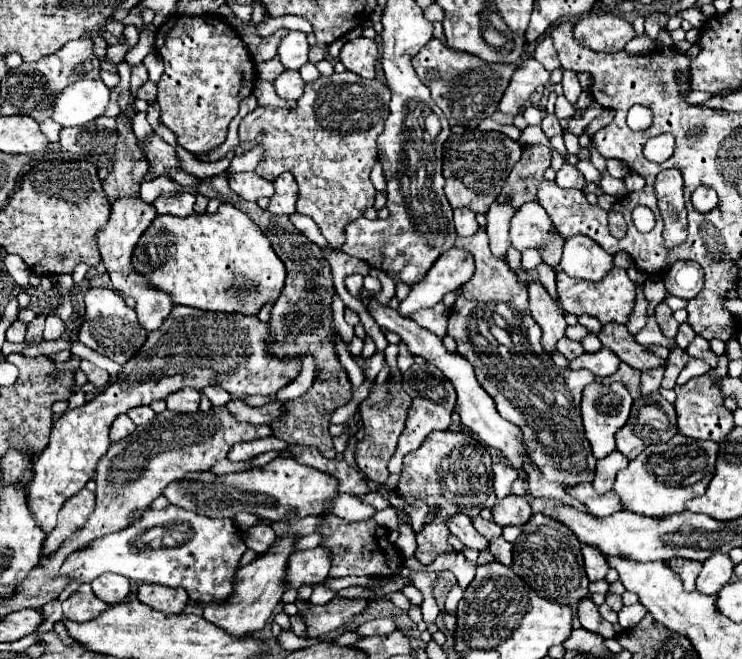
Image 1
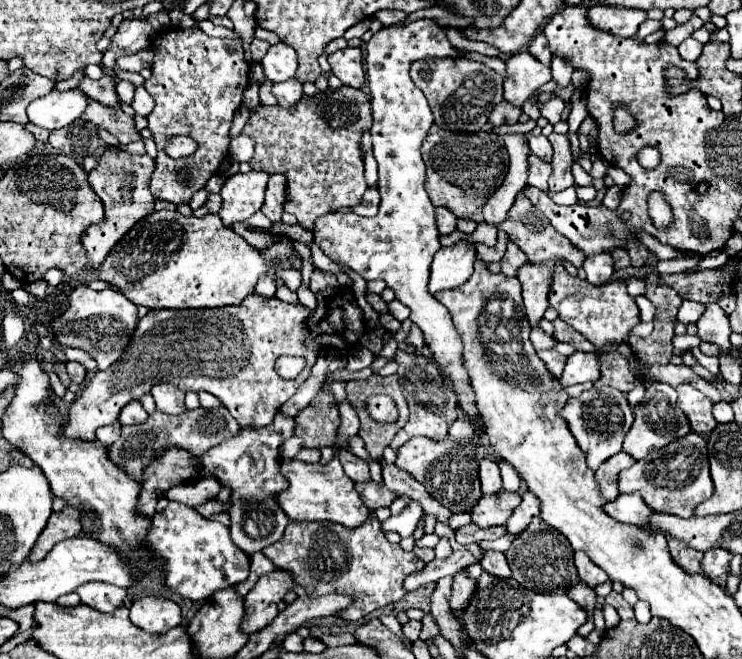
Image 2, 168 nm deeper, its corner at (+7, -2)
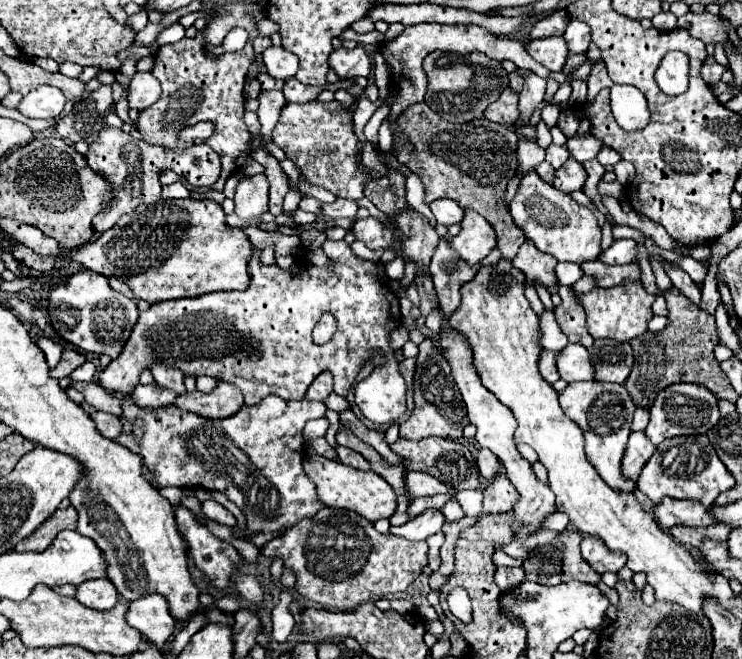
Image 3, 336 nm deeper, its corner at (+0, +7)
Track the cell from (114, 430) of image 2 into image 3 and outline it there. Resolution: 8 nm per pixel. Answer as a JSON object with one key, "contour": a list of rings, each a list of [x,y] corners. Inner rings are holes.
{"contour":[[[95,411],[95,413],[91,413],[91,419],[95,421],[99,433],[105,435],[107,439],[117,439],[119,437],[119,431],[123,431],[121,419],[117,415],[113,415],[113,413]]]}

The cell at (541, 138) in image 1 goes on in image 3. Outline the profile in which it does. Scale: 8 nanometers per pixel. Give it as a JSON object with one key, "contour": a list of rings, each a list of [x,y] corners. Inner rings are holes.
{"contour":[[[547,37],[547,39],[533,39],[525,45],[527,53],[547,67],[549,71],[561,71],[567,59],[567,45],[563,37]]]}

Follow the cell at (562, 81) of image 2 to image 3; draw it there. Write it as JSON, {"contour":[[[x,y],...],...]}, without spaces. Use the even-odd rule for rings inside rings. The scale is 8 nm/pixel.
{"contour":[[[571,21],[563,39],[567,41],[569,53],[585,53],[591,43],[591,29],[583,21]]]}

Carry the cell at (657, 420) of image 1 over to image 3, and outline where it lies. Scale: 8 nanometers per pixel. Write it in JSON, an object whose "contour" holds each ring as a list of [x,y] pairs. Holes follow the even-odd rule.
{"contour":[[[695,383],[669,385],[667,389],[663,389],[663,393],[659,393],[659,397],[655,397],[649,413],[651,413],[651,417],[649,417],[645,435],[653,445],[659,445],[663,439],[677,437],[677,435],[707,433],[719,421],[717,397],[707,387],[695,385]]]}

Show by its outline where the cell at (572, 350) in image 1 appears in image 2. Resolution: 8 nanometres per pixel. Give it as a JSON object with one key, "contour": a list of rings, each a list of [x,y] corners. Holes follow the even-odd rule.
{"contour":[[[554,348],[552,350],[540,350],[538,352],[538,356],[542,358],[542,362],[546,364],[546,368],[548,368],[548,372],[552,374],[552,378],[560,378],[560,374],[562,374],[562,370],[564,370],[564,362],[566,362],[566,356],[562,356],[562,354],[558,354]]]}

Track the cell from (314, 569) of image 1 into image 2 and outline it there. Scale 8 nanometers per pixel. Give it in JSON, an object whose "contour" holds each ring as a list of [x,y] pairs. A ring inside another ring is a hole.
{"contour":[[[274,570],[260,576],[256,586],[244,596],[244,618],[240,630],[244,634],[254,634],[266,628],[278,614],[276,604],[294,586],[292,578],[284,570]]]}

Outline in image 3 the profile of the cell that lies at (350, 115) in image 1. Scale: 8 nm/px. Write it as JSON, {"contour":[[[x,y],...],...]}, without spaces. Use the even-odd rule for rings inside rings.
{"contour":[[[309,101],[303,105],[287,103],[281,109],[281,119],[273,129],[275,145],[285,151],[287,159],[297,163],[309,185],[325,187],[327,191],[345,199],[361,199],[365,185],[373,181],[369,173],[357,167],[359,139],[353,133],[355,109],[357,103],[345,107],[339,101],[331,101],[331,103]]]}

